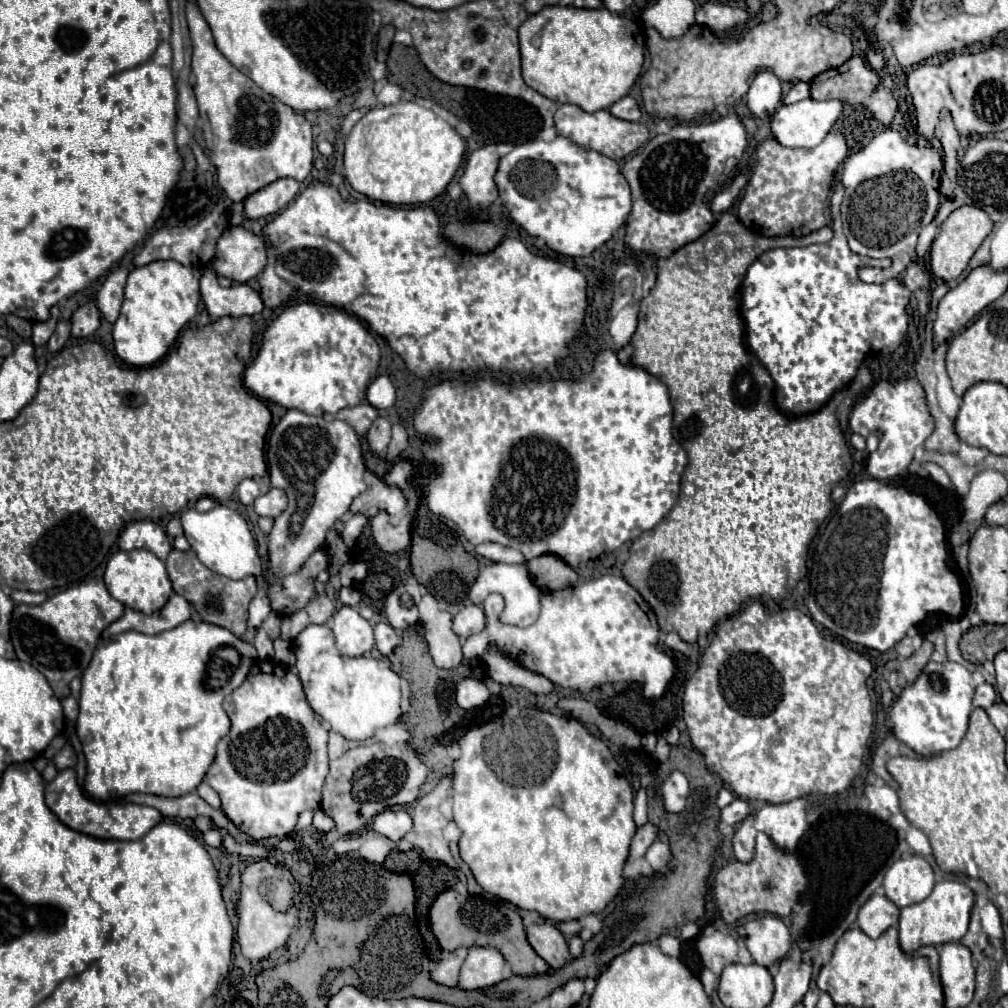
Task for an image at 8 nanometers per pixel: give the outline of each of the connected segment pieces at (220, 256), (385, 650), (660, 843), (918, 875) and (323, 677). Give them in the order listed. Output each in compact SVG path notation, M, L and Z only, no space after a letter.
M231 226L217 240L211 268L217 276L225 276L233 282L247 282L263 270L265 262L263 238L243 230L241 226Z
M379 622L379 624L375 624L375 642L377 642L379 652L387 656L399 644L399 636L397 636L397 632L389 624Z
M657 840L651 844L651 848L645 854L647 862L651 864L651 868L657 874L665 874L669 870L669 860L671 860L671 852L669 852L669 844L665 840Z
M905 856L897 860L885 874L885 896L899 908L925 900L935 886L931 864L923 856Z
M307 626L297 640L293 640L293 650L297 656L297 672L303 684L303 692L305 698L309 700L309 706L313 708L315 714L319 714L333 732L339 732L343 738L347 740L367 740L371 738L377 730L387 728L391 724L395 724L403 710L401 710L401 680L395 672L391 672L381 660L373 658L371 654L365 656L357 656L357 658L349 658L339 654L339 650L335 648L335 640L333 640L333 632L327 626Z

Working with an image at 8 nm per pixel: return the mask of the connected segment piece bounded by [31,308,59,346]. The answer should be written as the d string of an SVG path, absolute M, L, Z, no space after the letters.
M53 308L51 310L51 318L47 322L37 322L33 324L33 334L31 334L31 340L35 346L41 346L49 340L49 336L53 334L55 326L57 326L57 320L59 320L59 310Z

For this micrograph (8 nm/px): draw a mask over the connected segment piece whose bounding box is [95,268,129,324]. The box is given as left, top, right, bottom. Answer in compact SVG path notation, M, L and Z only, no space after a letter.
M117 268L109 274L109 278L105 280L105 284L101 286L99 294L97 294L97 308L101 312L101 316L107 322L115 322L121 310L121 302L123 302L123 288L125 288L125 280L127 280L129 268Z

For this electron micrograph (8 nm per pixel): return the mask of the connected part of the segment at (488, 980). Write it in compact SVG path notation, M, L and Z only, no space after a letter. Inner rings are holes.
M473 946L469 948L469 954L467 954L467 960L461 968L461 976L459 976L459 988L463 990L477 990L477 988L489 988L501 980L505 980L505 970L507 966L507 960L501 956L501 952L497 952L497 948L491 948L491 946Z

